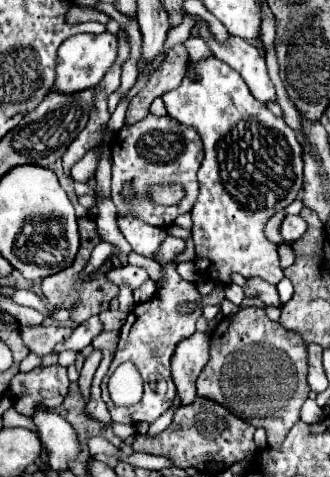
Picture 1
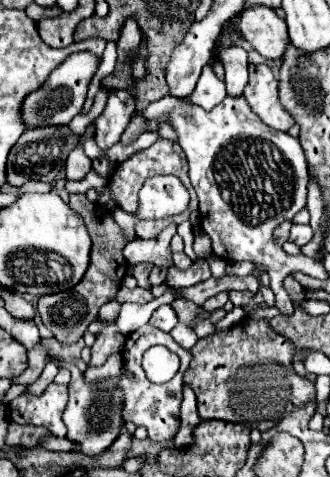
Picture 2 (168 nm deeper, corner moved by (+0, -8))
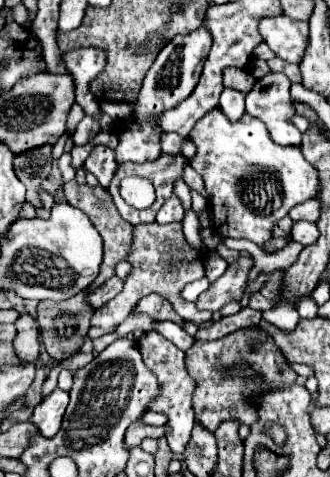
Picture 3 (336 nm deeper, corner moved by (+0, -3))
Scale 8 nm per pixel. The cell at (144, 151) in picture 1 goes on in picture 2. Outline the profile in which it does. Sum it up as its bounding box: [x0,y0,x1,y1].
[108,138,198,238]

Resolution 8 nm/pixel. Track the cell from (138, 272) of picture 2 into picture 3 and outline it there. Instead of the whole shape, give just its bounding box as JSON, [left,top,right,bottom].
[134,293,184,325]

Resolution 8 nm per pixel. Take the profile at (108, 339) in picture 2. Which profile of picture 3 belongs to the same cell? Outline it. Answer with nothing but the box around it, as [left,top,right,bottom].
[88,223,212,339]

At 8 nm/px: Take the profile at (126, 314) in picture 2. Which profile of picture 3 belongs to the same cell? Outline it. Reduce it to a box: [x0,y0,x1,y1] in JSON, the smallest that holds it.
[182,277,208,301]

